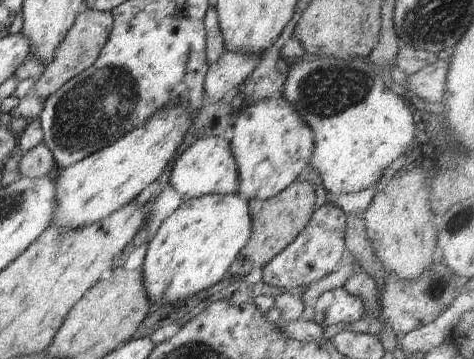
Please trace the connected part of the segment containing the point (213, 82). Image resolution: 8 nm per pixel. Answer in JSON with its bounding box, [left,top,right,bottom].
[203,51,260,104]

